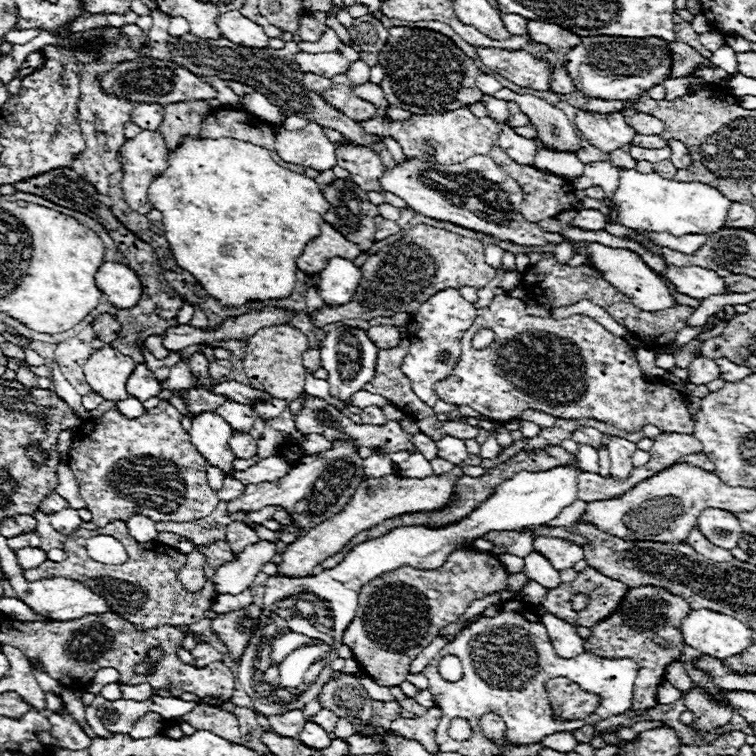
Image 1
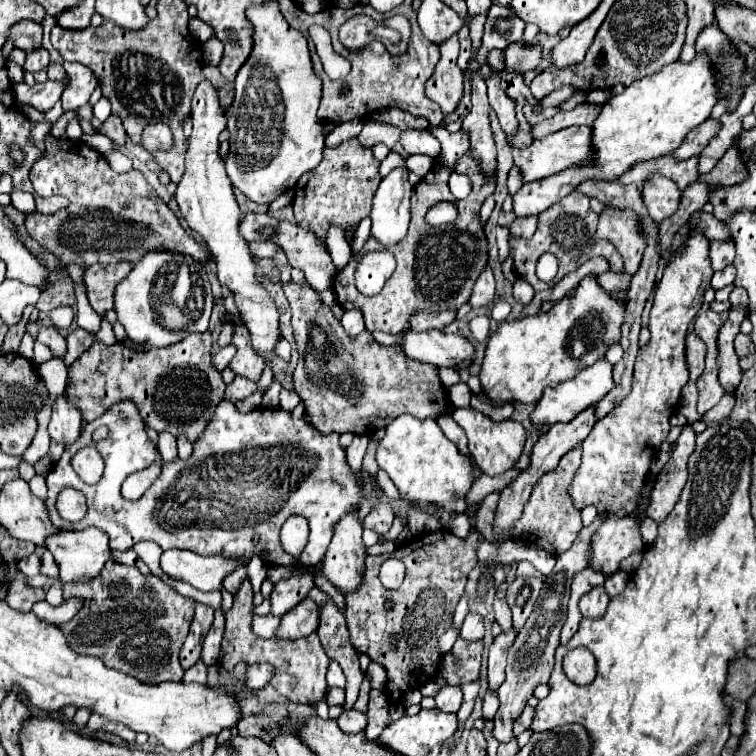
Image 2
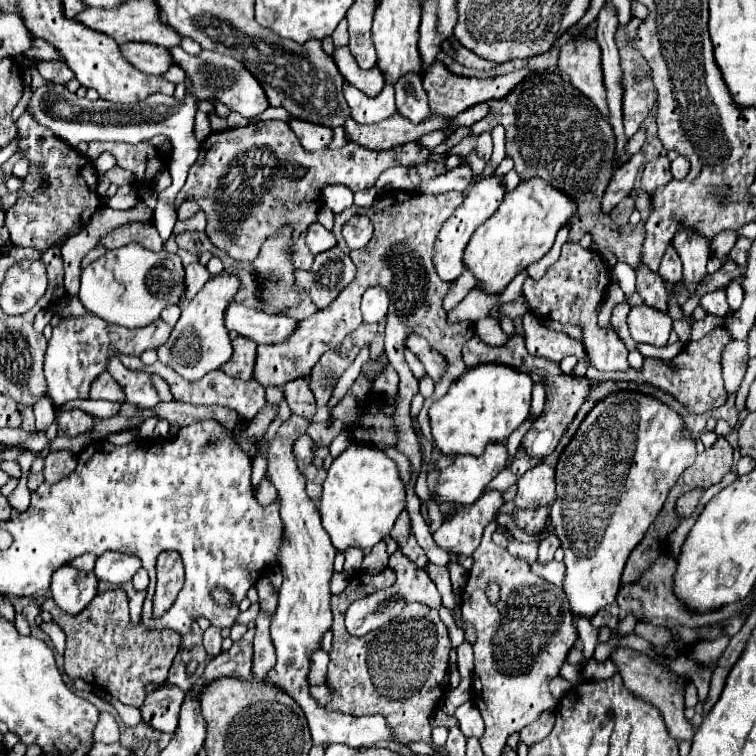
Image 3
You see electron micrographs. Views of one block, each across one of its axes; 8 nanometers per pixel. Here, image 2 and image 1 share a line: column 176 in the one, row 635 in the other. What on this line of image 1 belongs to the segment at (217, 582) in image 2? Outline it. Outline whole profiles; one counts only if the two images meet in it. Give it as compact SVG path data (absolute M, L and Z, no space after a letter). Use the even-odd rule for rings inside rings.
M542 616L542 622L550 634L552 646L560 658L572 658L584 652L584 640L578 636L576 626L556 618L556 616Z

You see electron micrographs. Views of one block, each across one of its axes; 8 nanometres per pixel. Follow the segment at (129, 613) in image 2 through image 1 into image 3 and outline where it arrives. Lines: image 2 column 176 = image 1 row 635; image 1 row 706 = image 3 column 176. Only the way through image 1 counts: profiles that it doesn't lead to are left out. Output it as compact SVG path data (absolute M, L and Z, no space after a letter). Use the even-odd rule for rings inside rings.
M108 590L98 594L80 614L70 616L60 612L56 608L54 600L46 600L42 604L42 610L48 610L52 614L52 620L64 630L66 634L66 652L64 652L64 672L74 682L76 678L82 678L84 682L106 690L112 698L120 700L122 704L138 706L144 702L144 686L146 682L162 684L168 676L168 668L178 652L180 646L180 634L174 630L150 630L144 624L132 624L128 614L128 596L124 590Z

